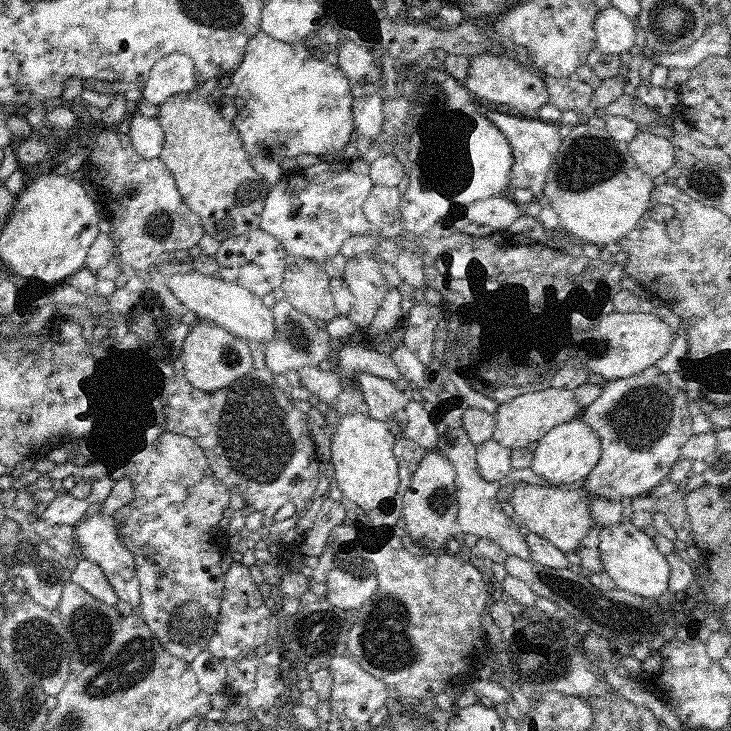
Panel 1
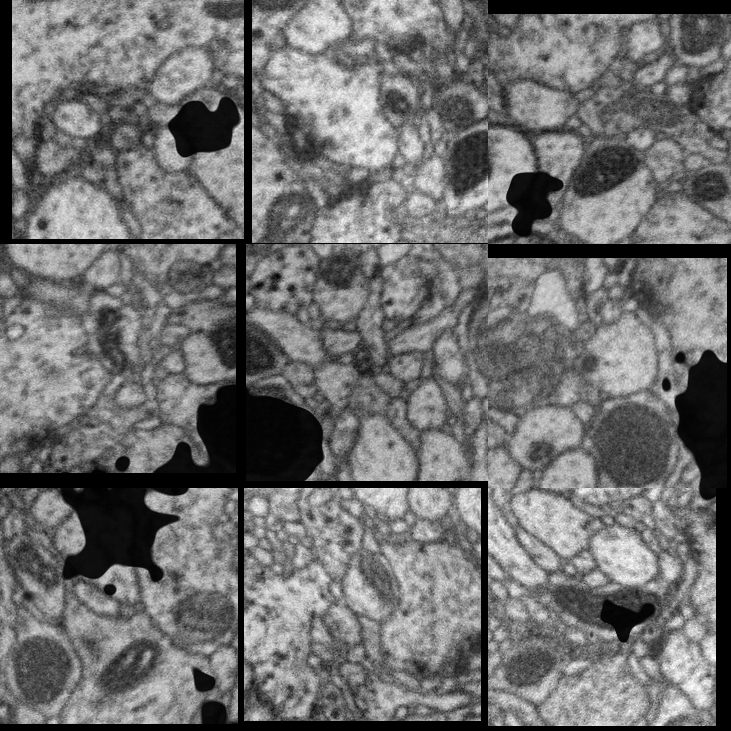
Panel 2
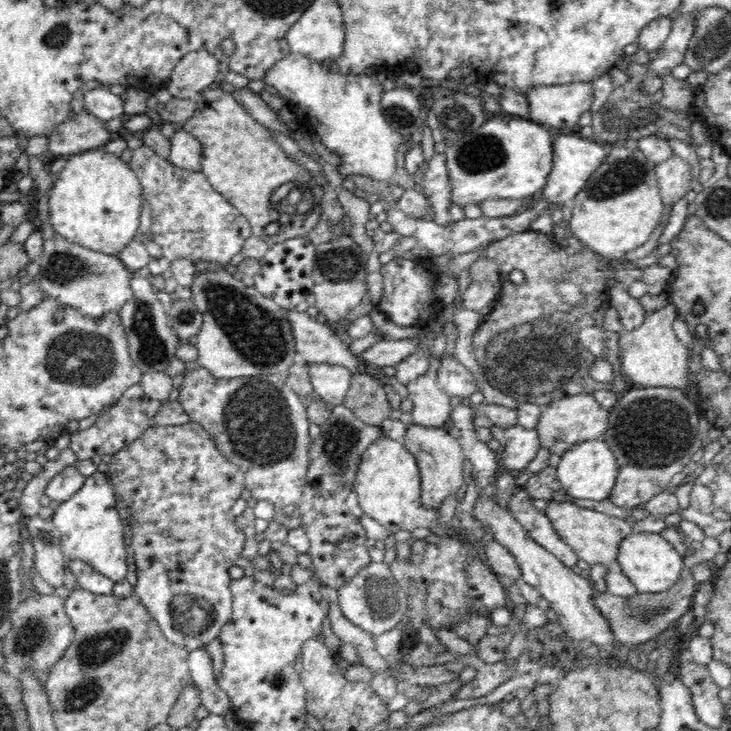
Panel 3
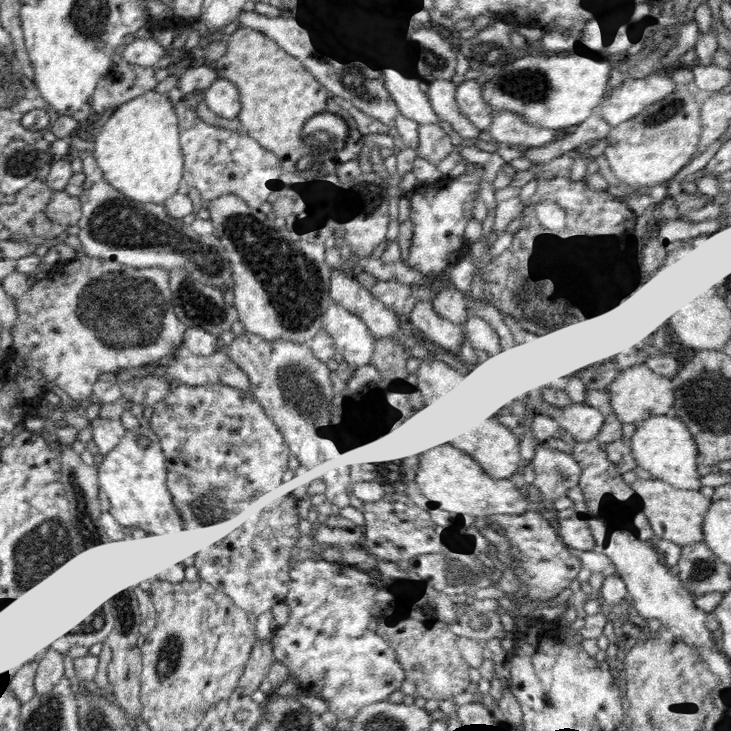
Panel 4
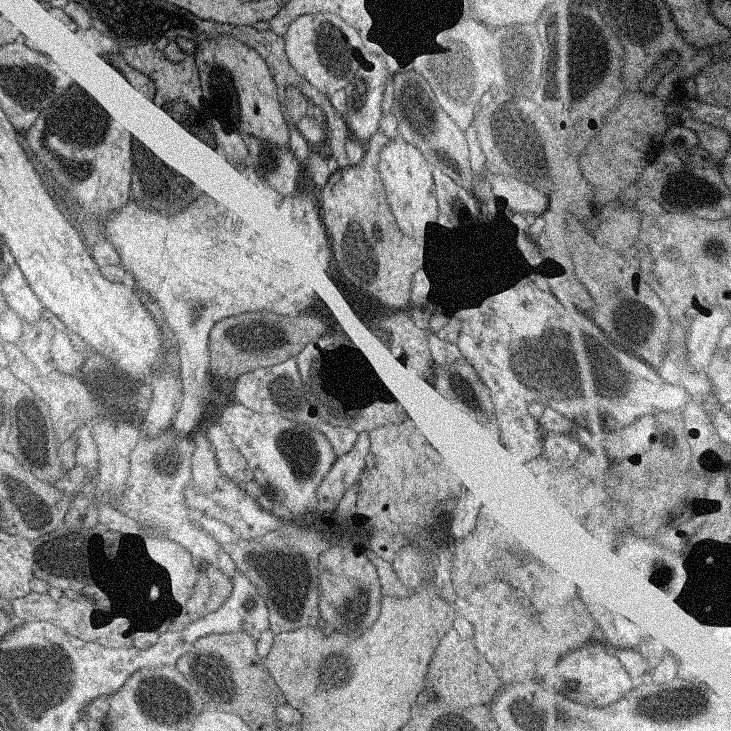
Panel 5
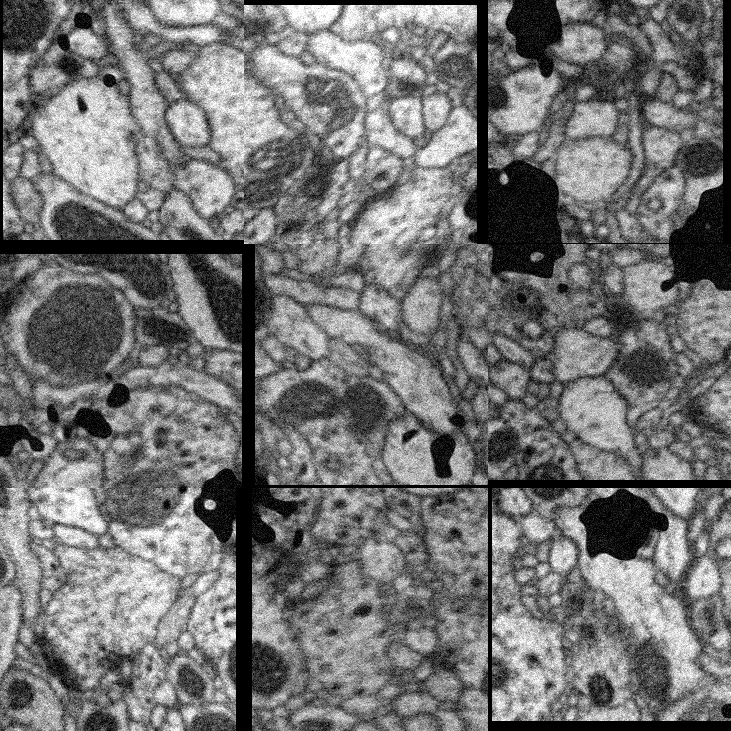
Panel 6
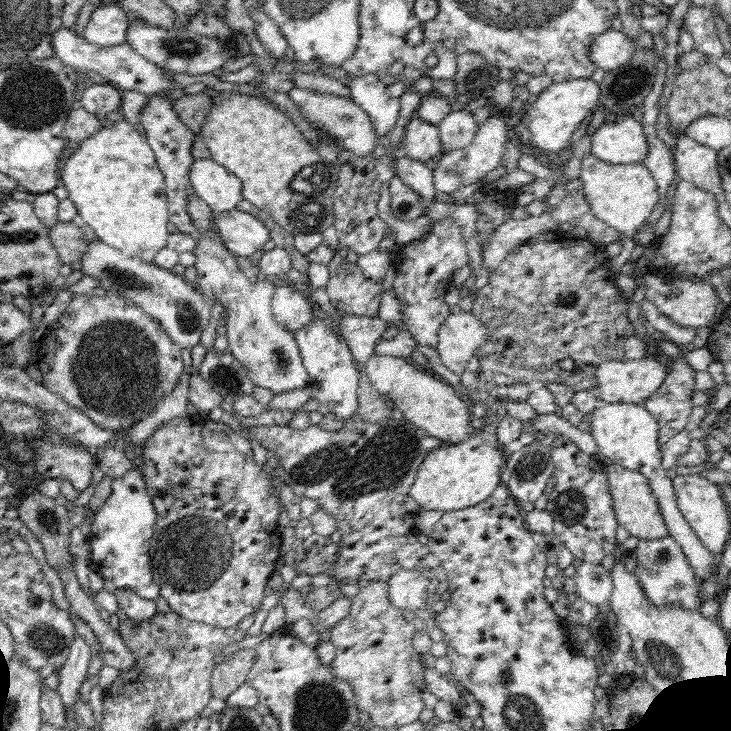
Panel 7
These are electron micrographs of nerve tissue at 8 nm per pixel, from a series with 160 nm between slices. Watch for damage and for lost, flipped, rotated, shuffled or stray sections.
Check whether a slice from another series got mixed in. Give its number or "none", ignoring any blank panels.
5

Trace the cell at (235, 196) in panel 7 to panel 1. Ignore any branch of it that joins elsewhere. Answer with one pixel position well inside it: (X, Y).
(148, 139)

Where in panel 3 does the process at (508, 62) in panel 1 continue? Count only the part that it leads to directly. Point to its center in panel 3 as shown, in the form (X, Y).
(560, 106)

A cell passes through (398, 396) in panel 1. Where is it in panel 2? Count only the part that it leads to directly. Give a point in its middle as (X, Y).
(370, 321)

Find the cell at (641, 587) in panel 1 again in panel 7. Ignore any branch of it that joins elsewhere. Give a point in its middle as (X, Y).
(702, 504)

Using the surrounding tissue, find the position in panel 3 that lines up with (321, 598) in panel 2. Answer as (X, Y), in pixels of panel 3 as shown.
(306, 608)

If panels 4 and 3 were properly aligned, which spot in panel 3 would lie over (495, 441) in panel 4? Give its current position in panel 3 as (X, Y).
(444, 449)

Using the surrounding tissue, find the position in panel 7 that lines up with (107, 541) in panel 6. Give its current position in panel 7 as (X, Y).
(158, 605)

